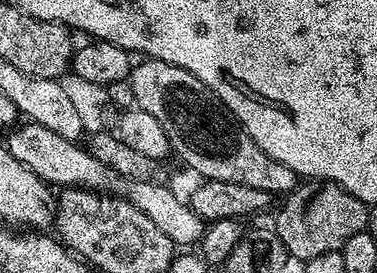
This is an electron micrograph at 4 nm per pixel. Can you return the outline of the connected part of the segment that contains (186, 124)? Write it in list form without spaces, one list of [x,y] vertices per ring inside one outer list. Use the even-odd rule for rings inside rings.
[[[144,57],[132,65],[129,81],[135,106],[149,112],[161,124],[174,157],[179,157],[189,169],[196,170],[200,179],[243,184],[272,196],[286,196],[300,185],[300,175],[281,164],[281,160],[273,160],[273,156],[266,154],[246,134],[221,99],[201,84],[193,72],[165,64],[165,60]]]

